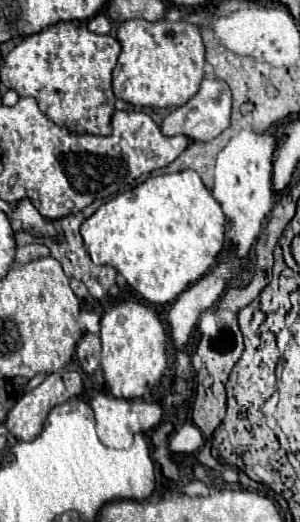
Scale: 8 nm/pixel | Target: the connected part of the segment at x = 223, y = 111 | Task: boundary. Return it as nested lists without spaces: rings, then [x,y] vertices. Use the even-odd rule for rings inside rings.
[[[203,78],[201,90],[183,106],[175,108],[161,124],[161,130],[165,136],[177,136],[185,134],[189,140],[213,140],[217,138],[225,128],[229,128],[229,118],[231,118],[231,88],[223,80],[211,80]]]

